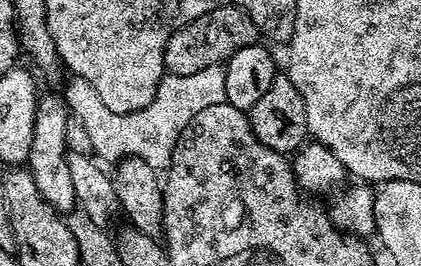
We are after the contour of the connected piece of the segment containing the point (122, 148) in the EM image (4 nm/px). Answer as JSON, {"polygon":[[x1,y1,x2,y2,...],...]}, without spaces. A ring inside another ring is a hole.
{"polygon":[[223,65,202,68,202,72,194,72,191,76,165,73,154,100,150,100,146,108,129,114,110,112,90,83,75,76,69,79,68,87,62,90,62,97,75,121,76,118,80,121,92,145,91,153,97,159,105,158,109,164,115,164,121,158,141,158,157,172,167,171,172,163,172,149,195,114,202,112,202,108,210,108,210,104,226,102,226,72]]}

